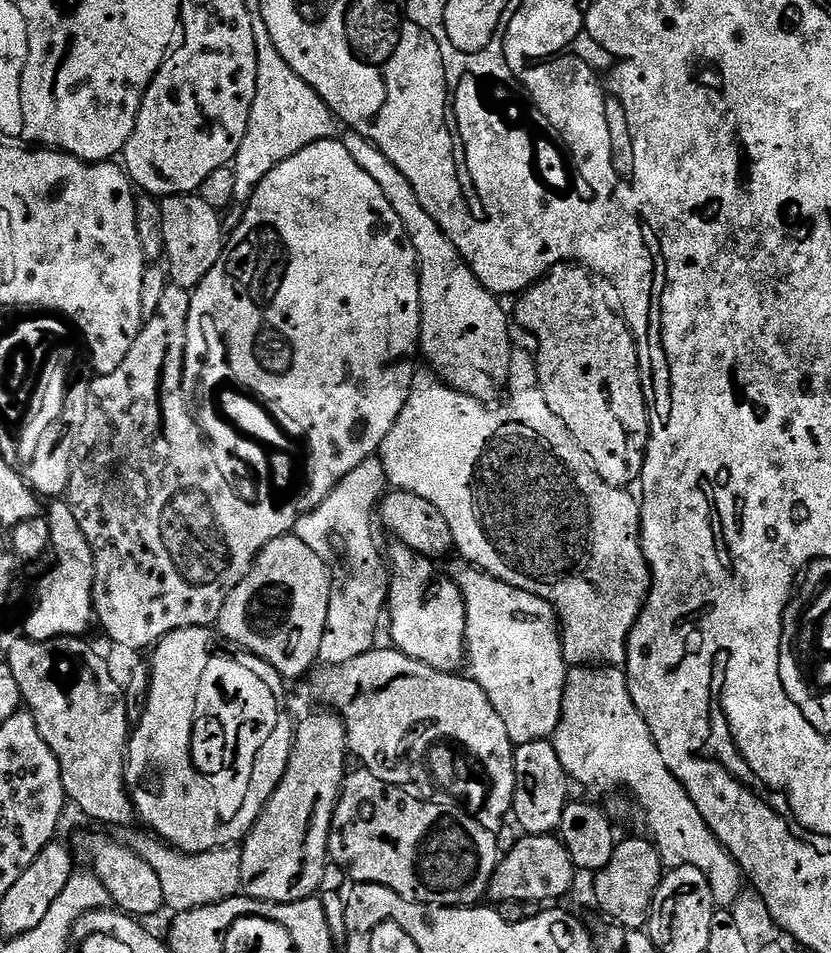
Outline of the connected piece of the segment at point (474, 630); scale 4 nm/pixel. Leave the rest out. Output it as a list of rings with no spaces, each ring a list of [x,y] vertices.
[[[463,558],[455,559],[456,560],[449,559],[447,561],[449,564],[448,569],[446,569],[446,575],[449,580],[454,582],[454,586],[458,586],[458,590],[462,594],[464,605],[466,606],[466,634],[464,635],[464,647],[466,649],[467,675],[478,686],[482,686],[486,698],[490,698],[490,706],[494,706],[494,710],[498,710],[498,718],[502,718],[502,726],[506,726],[506,734],[510,734],[513,745],[519,746],[526,742],[549,739],[556,730],[556,722],[560,714],[560,699],[564,696],[564,682],[568,677],[569,670],[569,665],[564,663],[562,629],[555,608],[546,603],[542,598],[538,598],[526,590],[518,590],[518,586],[510,586],[506,582],[494,578],[489,572],[484,572],[481,568],[476,568]]]

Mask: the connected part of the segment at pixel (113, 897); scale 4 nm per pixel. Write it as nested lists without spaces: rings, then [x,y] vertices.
[[[80,836],[76,840],[75,851],[80,851],[88,859],[87,867],[98,878],[98,882],[106,886],[109,901],[119,911],[133,918],[154,915],[159,908],[165,907],[162,882],[158,874],[154,874],[154,870],[150,870],[150,866],[146,866],[146,862],[138,858],[138,854],[134,854],[115,839],[112,840],[107,840],[104,836]]]

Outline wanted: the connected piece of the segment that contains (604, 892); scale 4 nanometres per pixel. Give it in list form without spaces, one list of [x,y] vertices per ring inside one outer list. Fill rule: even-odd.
[[[651,839],[624,840],[616,845],[610,862],[601,872],[595,873],[596,904],[621,928],[643,929],[648,922],[652,899],[666,871],[660,862],[660,851]]]

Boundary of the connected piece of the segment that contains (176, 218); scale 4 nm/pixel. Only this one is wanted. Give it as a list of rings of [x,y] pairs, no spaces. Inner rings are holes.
[[[199,194],[165,196],[160,200],[160,209],[164,256],[168,260],[171,283],[189,290],[196,288],[202,278],[214,270],[214,262],[218,262],[226,243],[226,232],[220,229],[221,213],[210,207]]]

